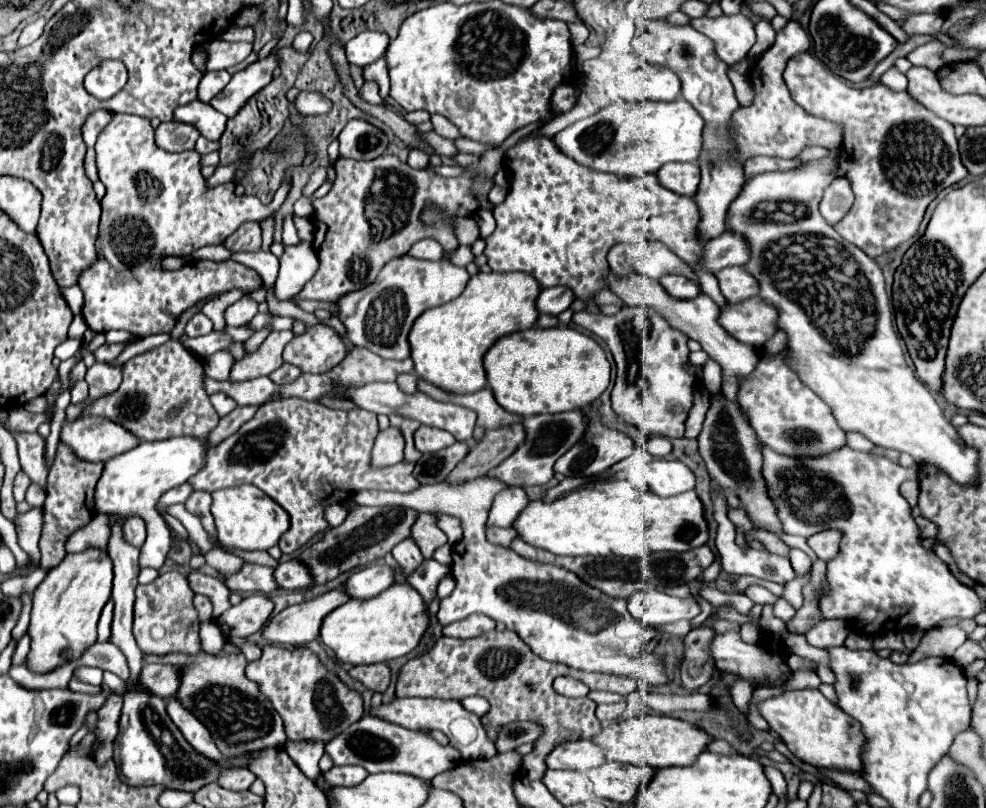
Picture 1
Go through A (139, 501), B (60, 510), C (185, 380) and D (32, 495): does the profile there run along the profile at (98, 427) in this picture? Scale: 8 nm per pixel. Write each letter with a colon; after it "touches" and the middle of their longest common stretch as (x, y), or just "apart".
A: touches (122, 452)
B: touches (78, 455)
C: touches (115, 422)
D: apart

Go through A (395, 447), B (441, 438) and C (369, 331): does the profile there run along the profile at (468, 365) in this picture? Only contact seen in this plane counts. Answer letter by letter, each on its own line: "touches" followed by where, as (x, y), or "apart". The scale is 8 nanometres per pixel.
A: apart
B: apart
C: touches (428, 309)

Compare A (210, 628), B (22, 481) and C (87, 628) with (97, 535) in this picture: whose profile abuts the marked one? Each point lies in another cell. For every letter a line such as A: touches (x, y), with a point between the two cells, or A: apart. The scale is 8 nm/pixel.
A: apart
B: apart
C: touches (87, 547)

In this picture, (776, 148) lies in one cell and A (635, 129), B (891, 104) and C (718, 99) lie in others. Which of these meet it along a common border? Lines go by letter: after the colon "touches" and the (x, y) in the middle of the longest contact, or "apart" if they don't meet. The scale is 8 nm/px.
A: apart
B: touches (803, 107)
C: touches (732, 136)

